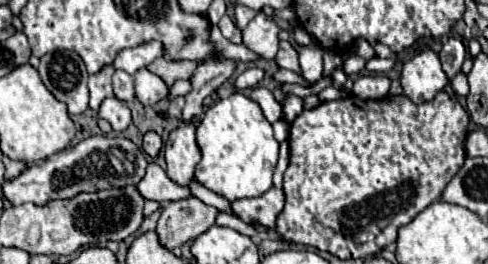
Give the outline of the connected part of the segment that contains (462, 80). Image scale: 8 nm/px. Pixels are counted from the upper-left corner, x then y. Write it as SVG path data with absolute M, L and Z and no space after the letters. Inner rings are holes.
M458 72L458 74L450 80L450 84L452 84L452 88L454 88L456 94L460 94L460 96L466 96L466 94L468 94L468 78L466 78L464 72Z

